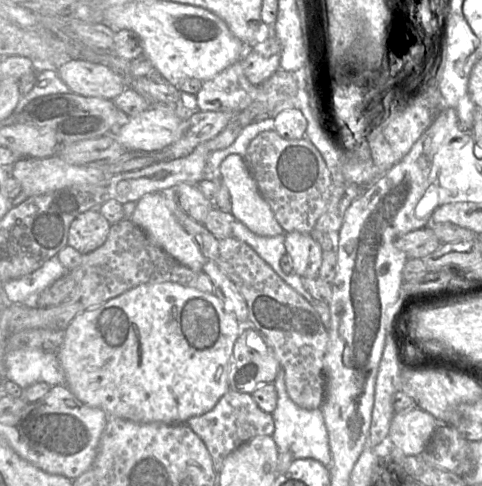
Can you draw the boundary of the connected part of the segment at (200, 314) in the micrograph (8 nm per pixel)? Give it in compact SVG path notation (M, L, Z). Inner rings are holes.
M175 282L140 284L95 308L79 313L69 323L64 330L64 340L58 351L58 359L65 376L65 386L81 402L102 409L108 417L118 417L138 423L186 424L190 418L203 415L212 410L229 391L229 365L235 342L239 337L238 324L239 322L224 309L222 302L213 294Z

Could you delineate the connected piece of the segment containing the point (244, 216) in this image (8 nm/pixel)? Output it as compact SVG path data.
M237 154L225 157L219 166L219 177L228 189L231 214L236 221L244 224L251 232L259 236L273 237L284 233L269 205L260 194L244 157Z

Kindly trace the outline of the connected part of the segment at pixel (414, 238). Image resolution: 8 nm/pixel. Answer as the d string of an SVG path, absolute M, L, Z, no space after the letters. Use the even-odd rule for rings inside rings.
M424 227L408 232L395 240L395 247L404 252L408 259L424 258L441 246L433 229Z

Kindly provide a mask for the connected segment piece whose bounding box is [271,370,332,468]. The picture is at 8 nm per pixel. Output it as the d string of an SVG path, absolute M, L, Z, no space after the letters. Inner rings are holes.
M280 370L273 382L277 392L277 406L271 414L275 430L272 434L279 453L289 451L294 460L313 459L329 468L332 457L329 446L328 432L320 408L307 410L297 406L288 396L283 370Z

